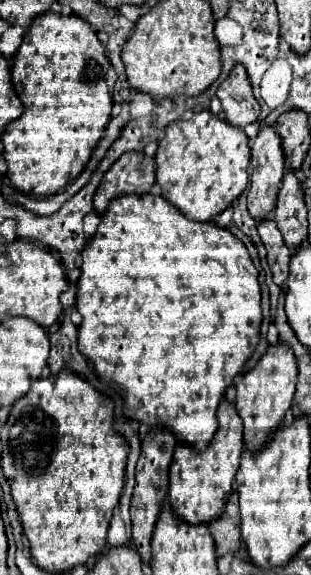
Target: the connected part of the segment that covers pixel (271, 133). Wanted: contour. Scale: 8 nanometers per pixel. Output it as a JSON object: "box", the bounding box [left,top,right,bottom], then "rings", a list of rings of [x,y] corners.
{"box":[247,126,285,220],"rings":[[[261,126],[253,142],[251,154],[251,188],[247,194],[249,212],[255,220],[263,220],[275,208],[275,198],[281,188],[281,178],[285,170],[283,146],[275,126]]]}

